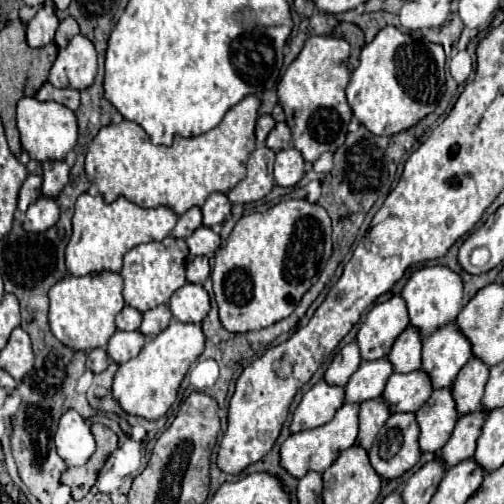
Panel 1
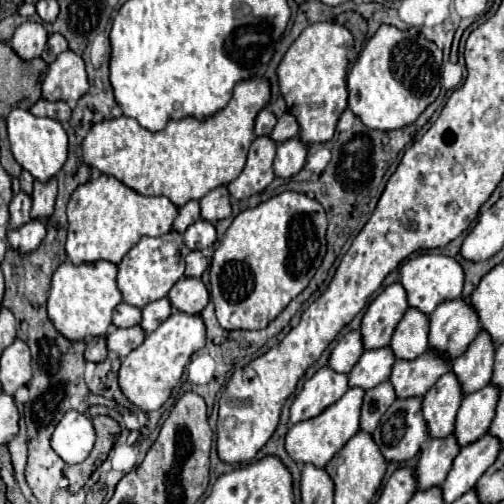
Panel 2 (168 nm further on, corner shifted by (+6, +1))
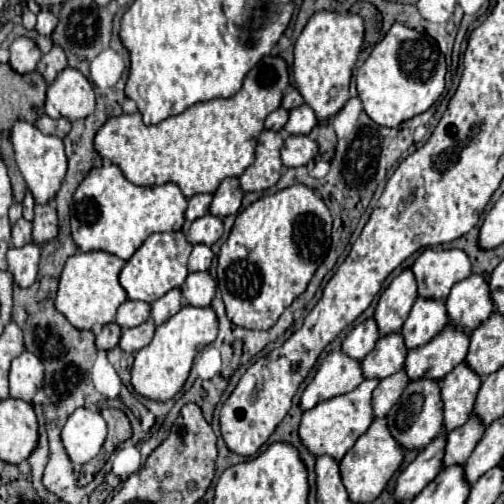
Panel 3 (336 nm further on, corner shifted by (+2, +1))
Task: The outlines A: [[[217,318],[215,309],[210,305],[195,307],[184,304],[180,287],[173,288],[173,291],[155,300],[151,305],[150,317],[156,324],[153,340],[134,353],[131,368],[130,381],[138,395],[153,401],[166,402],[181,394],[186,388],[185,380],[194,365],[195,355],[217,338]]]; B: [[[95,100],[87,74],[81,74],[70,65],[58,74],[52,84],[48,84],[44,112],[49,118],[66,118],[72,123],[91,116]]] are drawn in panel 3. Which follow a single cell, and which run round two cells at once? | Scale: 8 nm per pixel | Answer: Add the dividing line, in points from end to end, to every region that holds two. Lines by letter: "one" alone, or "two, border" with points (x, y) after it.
A: two, border (183, 303), (173, 315), (156, 326)
B: one

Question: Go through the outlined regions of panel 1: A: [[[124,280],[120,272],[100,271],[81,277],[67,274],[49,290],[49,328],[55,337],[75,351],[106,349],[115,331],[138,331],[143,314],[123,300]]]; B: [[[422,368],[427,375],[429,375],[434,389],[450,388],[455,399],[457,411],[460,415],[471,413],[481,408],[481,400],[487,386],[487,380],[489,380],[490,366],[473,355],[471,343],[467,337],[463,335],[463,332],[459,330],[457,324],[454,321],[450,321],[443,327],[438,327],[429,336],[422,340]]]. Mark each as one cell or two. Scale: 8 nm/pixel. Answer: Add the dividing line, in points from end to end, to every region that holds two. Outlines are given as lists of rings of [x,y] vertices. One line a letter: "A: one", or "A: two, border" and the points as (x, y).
A: two, border (125, 304), (115, 318), (117, 330)
B: two, border (474, 356), (458, 371), (450, 388)

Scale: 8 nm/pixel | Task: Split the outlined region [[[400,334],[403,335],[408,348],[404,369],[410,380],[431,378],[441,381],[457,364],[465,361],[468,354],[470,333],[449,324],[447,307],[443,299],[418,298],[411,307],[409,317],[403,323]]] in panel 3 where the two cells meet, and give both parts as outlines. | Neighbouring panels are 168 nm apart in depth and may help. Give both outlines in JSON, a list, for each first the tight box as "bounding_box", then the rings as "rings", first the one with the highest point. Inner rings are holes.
[{"bounding_box":[400,297,449,350],"rings":[[[420,297],[411,307],[400,334],[403,335],[407,348],[413,350],[427,344],[447,324],[449,316],[445,300]]]},{"bounding_box":[404,324,470,380],"rings":[[[447,324],[427,344],[408,349],[404,369],[410,380],[441,379],[457,364],[465,361],[470,345],[470,333]]]}]

